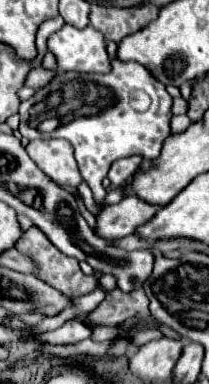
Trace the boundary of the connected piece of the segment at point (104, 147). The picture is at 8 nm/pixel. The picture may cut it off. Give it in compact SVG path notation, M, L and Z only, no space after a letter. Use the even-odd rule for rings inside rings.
M113 60L113 70L107 74L85 74L85 72L63 72L59 70L55 78L39 88L29 100L21 102L19 114L21 136L35 140L65 138L75 148L75 160L83 180L93 190L93 198L101 200L107 192L101 186L101 180L107 176L109 166L125 156L139 154L143 158L159 156L163 140L171 134L171 112L173 98L165 86L151 76L151 72L137 62L119 62ZM139 92L145 92L151 100L149 108L139 112ZM105 96L113 98L111 104L105 102ZM49 120L57 126L49 132Z

